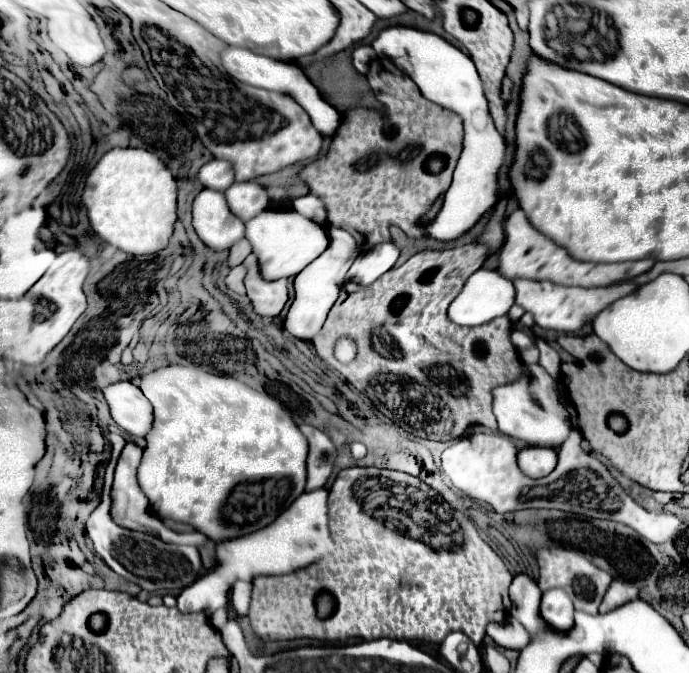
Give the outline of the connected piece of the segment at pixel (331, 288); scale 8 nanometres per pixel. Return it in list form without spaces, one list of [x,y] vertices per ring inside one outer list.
[[[329,229],[329,247],[325,249],[325,253],[321,257],[317,257],[313,263],[309,263],[293,281],[295,287],[295,301],[287,313],[285,319],[285,329],[303,341],[311,341],[323,327],[327,313],[331,311],[333,303],[339,297],[341,285],[345,281],[345,275],[351,267],[351,263],[359,257],[359,249],[357,249],[357,241],[353,239],[351,233],[347,233],[345,229]]]

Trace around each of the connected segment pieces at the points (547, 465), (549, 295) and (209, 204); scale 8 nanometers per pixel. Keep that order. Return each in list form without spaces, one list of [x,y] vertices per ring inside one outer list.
[[[525,447],[519,451],[519,469],[533,477],[545,477],[549,475],[557,465],[557,453],[549,447]]]
[[[513,279],[513,285],[517,291],[515,303],[521,305],[525,311],[533,313],[535,323],[539,327],[565,331],[565,333],[575,333],[583,325],[593,323],[593,317],[597,317],[597,313],[601,313],[601,309],[607,309],[613,301],[619,301],[621,297],[627,297],[629,293],[635,293],[639,289],[639,285],[635,285],[635,283],[581,289],[581,287],[557,285],[553,281],[529,281],[529,279]]]
[[[203,189],[193,201],[193,227],[211,249],[229,249],[245,237],[245,225],[229,211],[225,195]]]

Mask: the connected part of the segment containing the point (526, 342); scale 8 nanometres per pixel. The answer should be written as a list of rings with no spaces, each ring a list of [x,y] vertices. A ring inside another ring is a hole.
[[[518,330],[518,334],[511,334],[511,342],[519,351],[523,351],[533,344],[533,339],[527,332]]]

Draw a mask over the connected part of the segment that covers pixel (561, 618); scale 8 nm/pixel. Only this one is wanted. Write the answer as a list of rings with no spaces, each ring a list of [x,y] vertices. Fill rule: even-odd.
[[[549,589],[541,599],[541,617],[557,631],[573,627],[573,603],[563,589]]]

